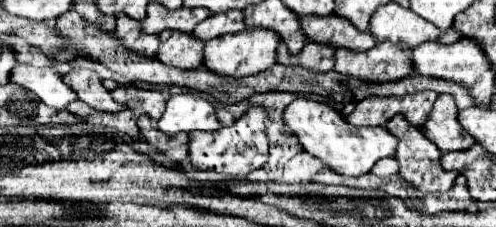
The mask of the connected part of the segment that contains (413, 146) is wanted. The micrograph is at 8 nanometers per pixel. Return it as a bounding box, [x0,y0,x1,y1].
[386,114,458,192]

